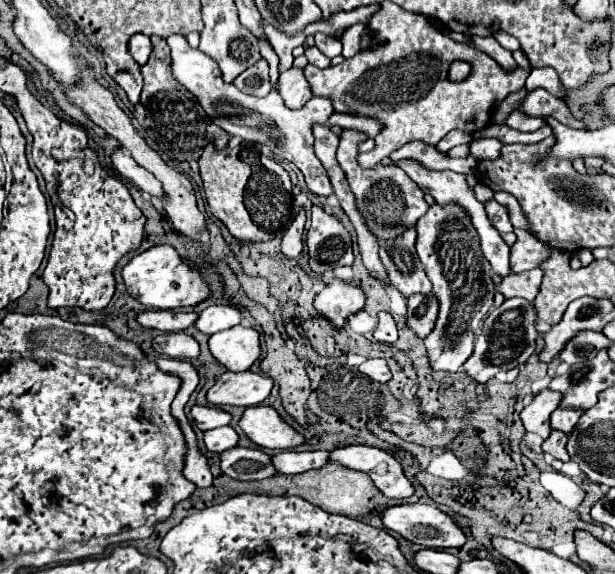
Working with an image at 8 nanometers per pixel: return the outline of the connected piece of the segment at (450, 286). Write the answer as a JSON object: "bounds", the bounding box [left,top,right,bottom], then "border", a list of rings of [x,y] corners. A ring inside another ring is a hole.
{"bounds":[416,204,494,372],"border":[[[432,204],[428,208],[428,212],[416,222],[416,252],[420,262],[424,264],[424,270],[434,286],[434,294],[440,300],[440,314],[438,314],[438,322],[434,326],[434,330],[426,336],[426,348],[428,348],[428,358],[434,370],[448,370],[448,372],[456,372],[472,354],[474,350],[474,338],[476,338],[476,330],[480,328],[486,312],[492,306],[494,300],[494,282],[492,282],[492,268],[488,264],[488,260],[484,258],[482,250],[480,250],[480,238],[476,234],[476,228],[472,226],[472,220],[468,216],[468,212],[462,206],[456,204]],[[426,232],[434,232],[436,238],[426,238]]]}

